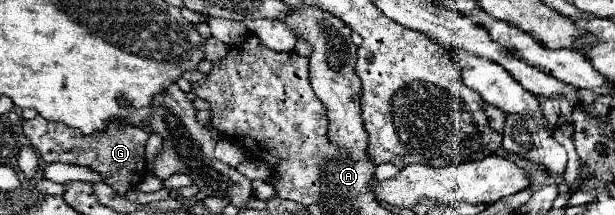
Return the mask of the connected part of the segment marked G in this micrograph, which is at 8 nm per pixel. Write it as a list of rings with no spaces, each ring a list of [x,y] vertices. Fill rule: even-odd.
[[[35,116],[33,120],[23,120],[25,136],[31,146],[41,154],[45,162],[67,162],[89,166],[103,176],[103,182],[113,186],[117,194],[125,194],[129,188],[135,188],[147,176],[145,164],[145,142],[149,132],[127,132],[119,124],[109,124],[105,132],[95,132],[91,136],[81,134],[77,128],[65,128],[63,122],[49,122],[43,116]]]

